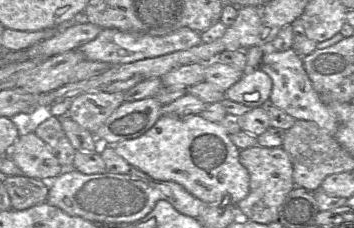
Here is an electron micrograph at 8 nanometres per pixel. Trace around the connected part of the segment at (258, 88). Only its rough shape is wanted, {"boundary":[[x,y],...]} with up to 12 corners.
{"boundary":[[246,70],[224,96],[250,109],[270,104],[272,79]]}

